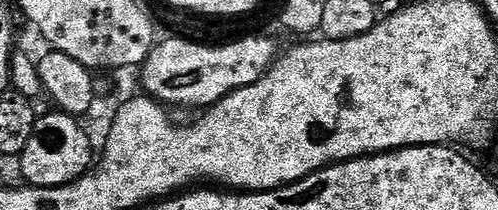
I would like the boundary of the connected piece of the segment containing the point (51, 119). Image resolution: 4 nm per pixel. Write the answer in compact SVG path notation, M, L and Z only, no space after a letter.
M60 110L45 116L40 115L34 124L33 135L25 146L17 165L21 168L23 179L35 187L59 187L75 182L90 171L93 161L93 146L88 134L79 126L74 115Z

